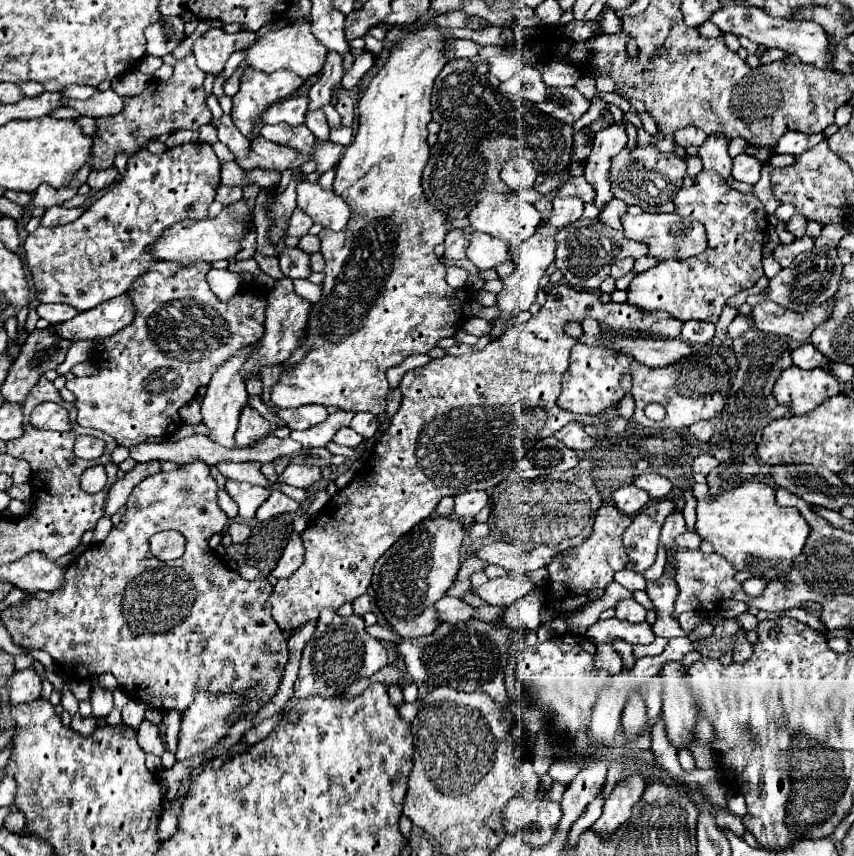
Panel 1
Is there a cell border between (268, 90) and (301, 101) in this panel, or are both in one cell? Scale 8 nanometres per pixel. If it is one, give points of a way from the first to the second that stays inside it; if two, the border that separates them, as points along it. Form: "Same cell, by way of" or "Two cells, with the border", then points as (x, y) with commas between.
Two cells, with the border (259, 121), (270, 105), (291, 97)

